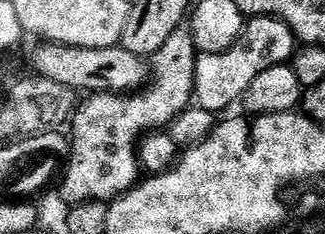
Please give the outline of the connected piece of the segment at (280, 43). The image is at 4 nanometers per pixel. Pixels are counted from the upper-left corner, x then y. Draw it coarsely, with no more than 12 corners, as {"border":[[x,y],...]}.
{"border":[[250,17],[230,47],[195,56],[193,104],[237,106],[260,71],[287,64],[295,35]]}

